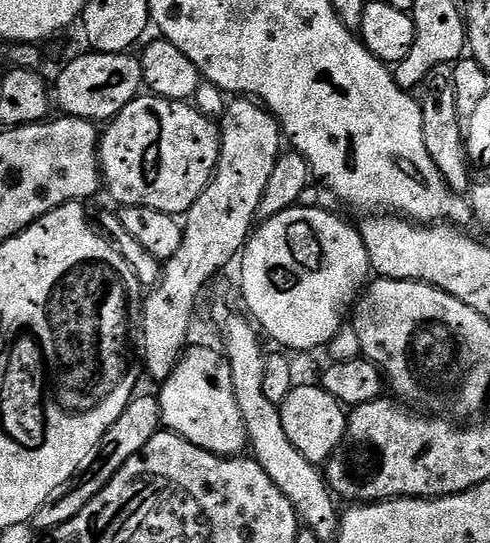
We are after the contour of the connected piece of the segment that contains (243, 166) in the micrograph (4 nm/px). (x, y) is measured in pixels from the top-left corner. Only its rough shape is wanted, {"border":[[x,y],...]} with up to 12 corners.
{"border":[[238,96],[217,172],[143,301],[145,369],[163,383],[205,284],[238,260],[283,152],[281,125]]}

